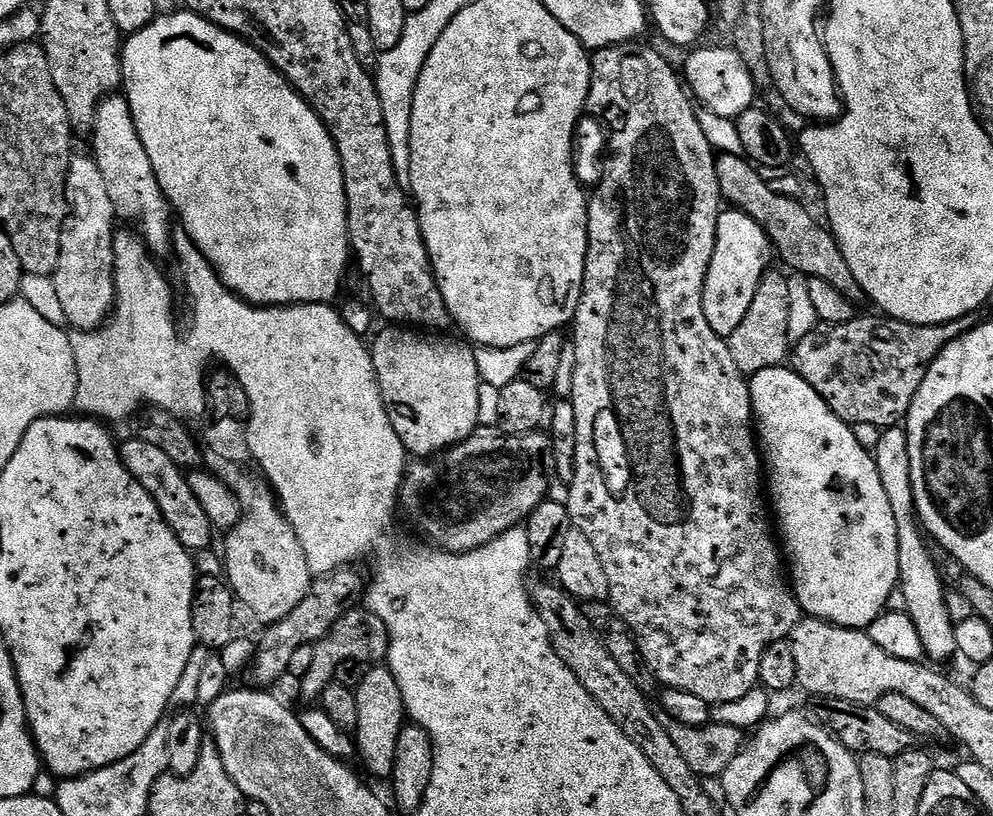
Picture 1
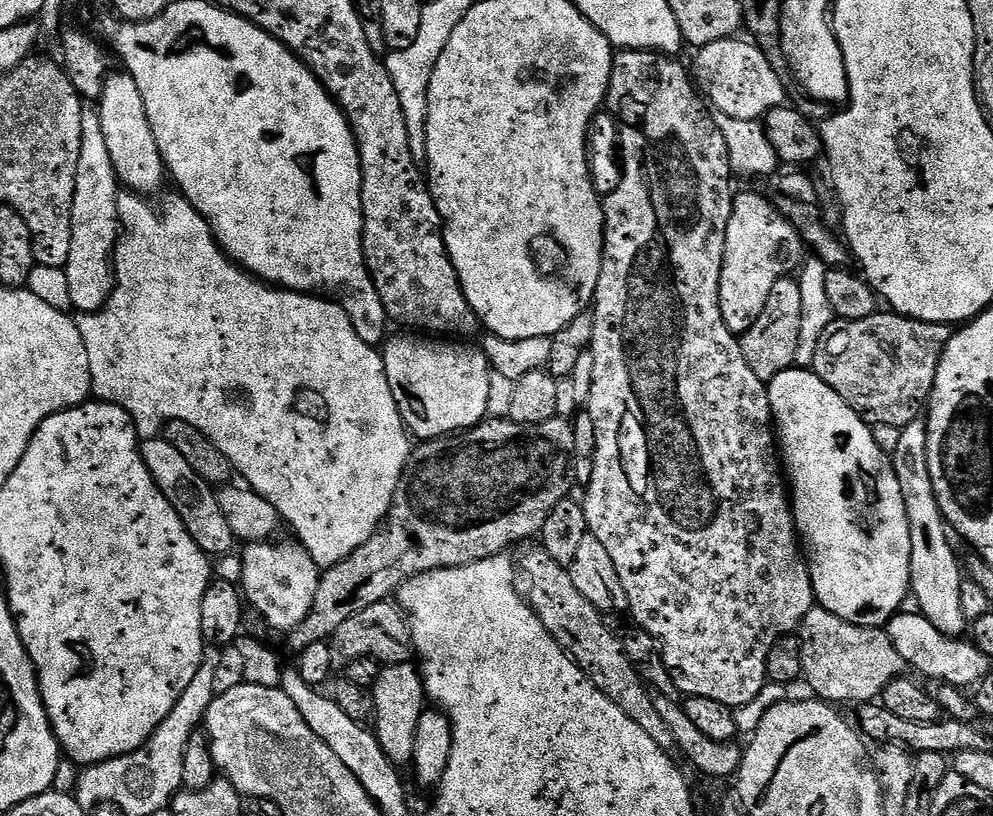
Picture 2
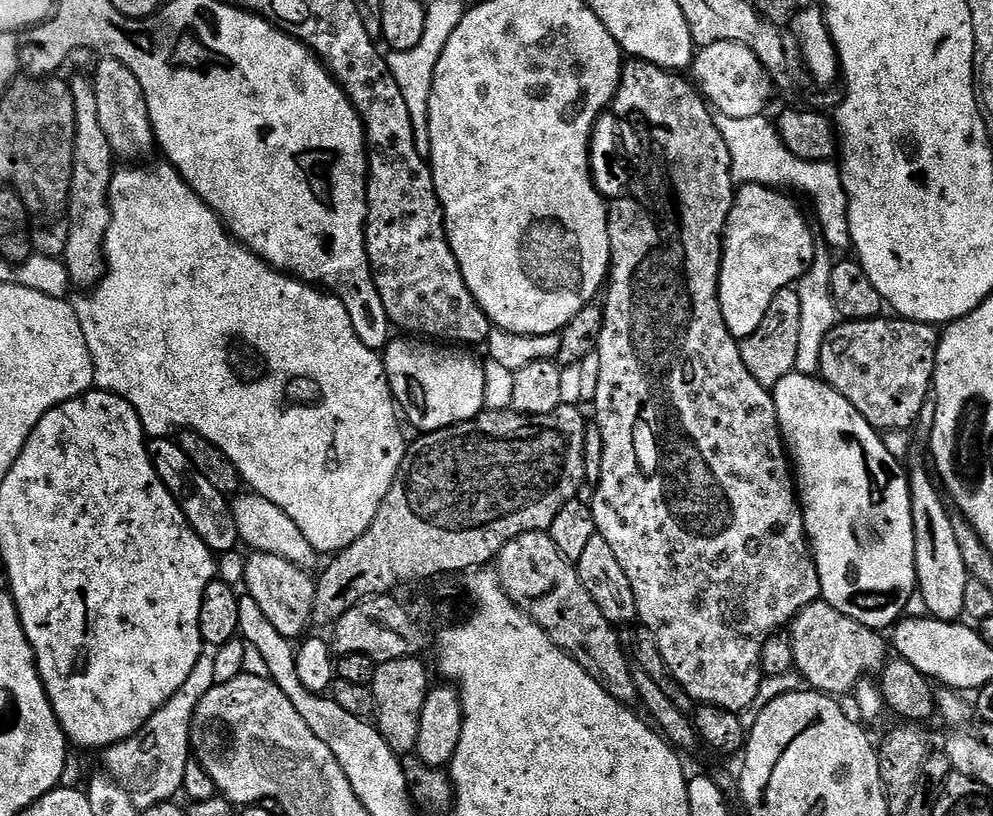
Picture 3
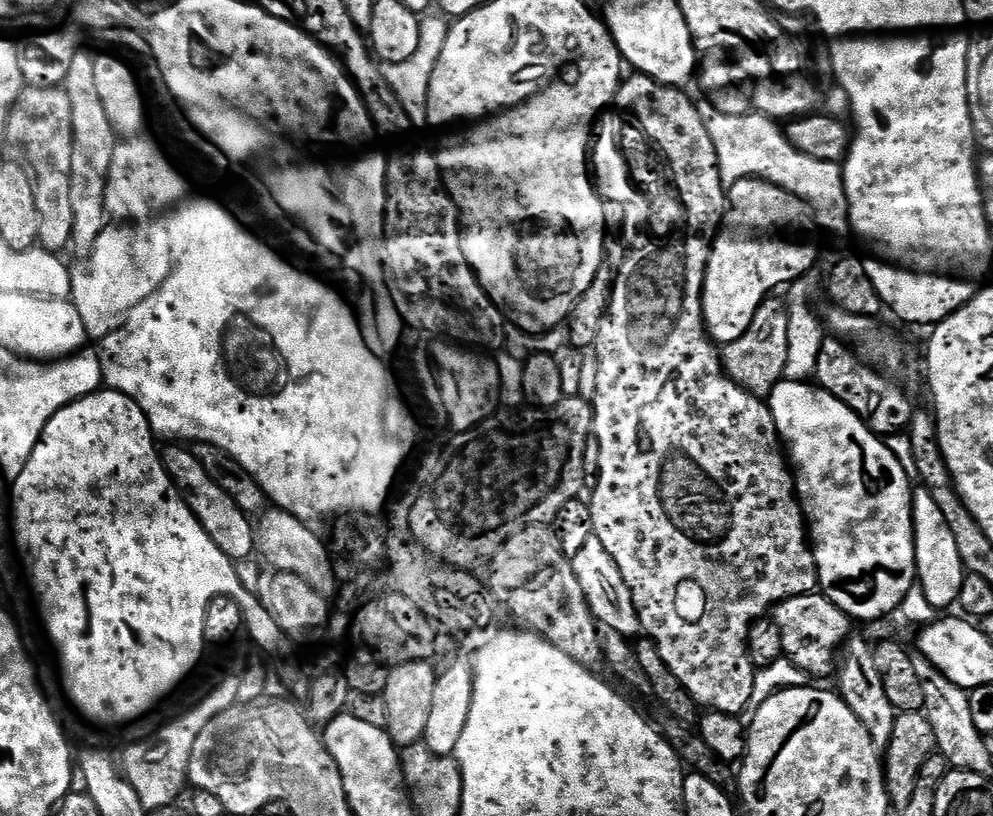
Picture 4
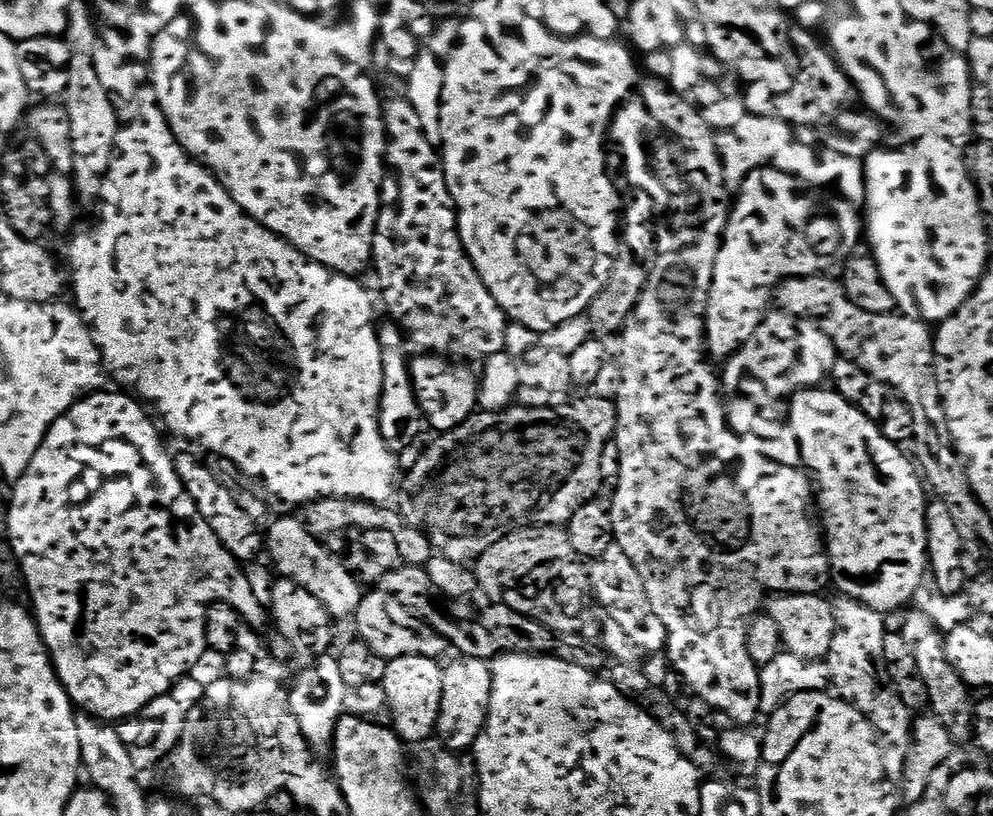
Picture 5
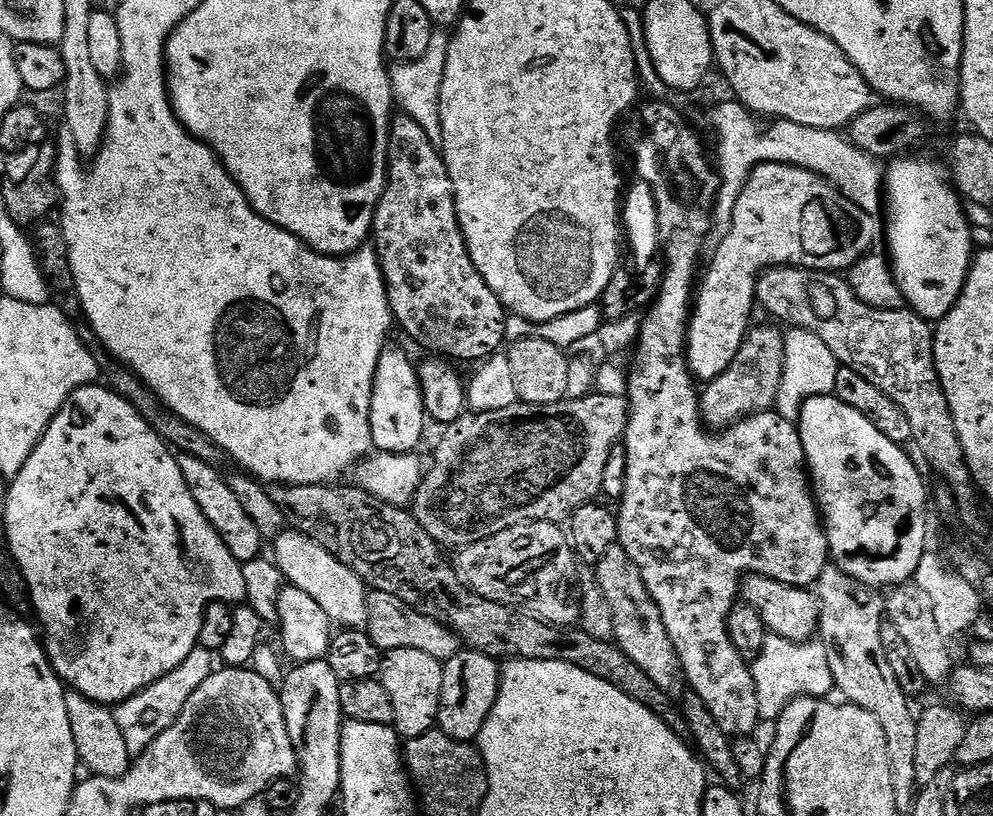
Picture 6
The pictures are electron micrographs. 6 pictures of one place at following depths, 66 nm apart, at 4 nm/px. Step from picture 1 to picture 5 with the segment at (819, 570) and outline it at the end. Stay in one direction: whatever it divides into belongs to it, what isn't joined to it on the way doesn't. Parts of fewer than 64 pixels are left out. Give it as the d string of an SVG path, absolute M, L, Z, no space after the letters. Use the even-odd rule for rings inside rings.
M824 386L800 388L791 397L792 405L788 408L786 419L798 438L804 467L814 481L814 500L822 521L830 572L834 584L836 580L845 597L864 603L870 610L883 614L899 613L905 607L903 604L915 597L918 586L925 583L930 568L924 500L926 488L917 465L904 456L899 444L887 440L880 433L877 421L858 411L839 392L827 392L826 389Z

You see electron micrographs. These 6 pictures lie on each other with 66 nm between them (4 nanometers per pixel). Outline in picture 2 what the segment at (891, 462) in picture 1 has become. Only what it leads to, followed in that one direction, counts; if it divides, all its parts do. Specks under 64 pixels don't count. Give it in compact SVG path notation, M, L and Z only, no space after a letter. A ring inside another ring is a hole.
M921 418L908 424L903 429L900 443L892 456L906 504L907 521L910 522L910 592L916 598L916 608L920 615L925 616L942 634L960 638L965 635L970 624L962 614L962 564L961 561L960 564L956 561L956 552L952 549L953 537L937 504L933 483L930 482L926 458L927 437L927 419Z

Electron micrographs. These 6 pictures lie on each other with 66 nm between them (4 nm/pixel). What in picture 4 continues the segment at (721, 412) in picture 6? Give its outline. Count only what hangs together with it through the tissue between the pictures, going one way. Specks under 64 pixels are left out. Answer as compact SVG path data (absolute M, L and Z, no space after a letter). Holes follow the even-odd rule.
M776 299L765 300L750 330L746 330L742 338L725 344L722 348L724 371L732 377L736 384L741 384L743 388L761 398L767 397L772 388L785 379L784 371L790 354L788 310L783 299Z

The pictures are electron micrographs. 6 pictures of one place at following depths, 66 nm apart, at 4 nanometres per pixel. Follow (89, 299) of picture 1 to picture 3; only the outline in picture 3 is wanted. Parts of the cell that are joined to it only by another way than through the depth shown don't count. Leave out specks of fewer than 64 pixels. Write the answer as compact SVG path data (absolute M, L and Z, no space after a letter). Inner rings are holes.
M84 76L71 77L70 87L74 98L76 133L72 185L68 195L68 241L62 261L68 268L71 283L80 290L91 290L99 284L106 271L104 243L112 221L108 191L114 171L114 153L98 118L98 98L94 94L92 80Z

